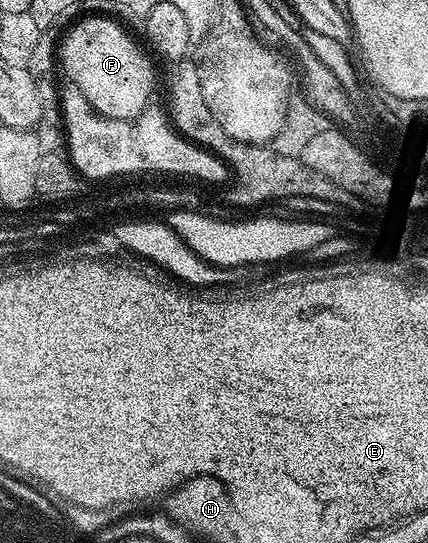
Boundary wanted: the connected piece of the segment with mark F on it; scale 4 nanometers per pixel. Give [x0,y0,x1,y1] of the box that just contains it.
[59,17,154,120]

